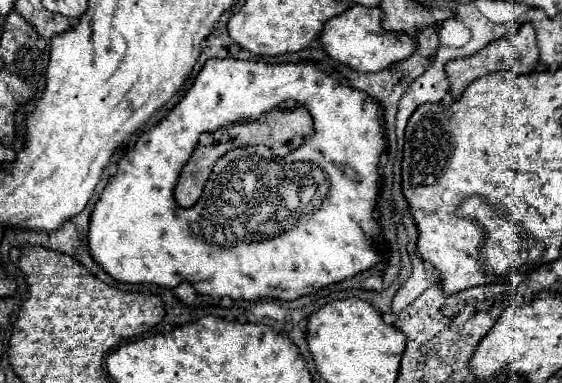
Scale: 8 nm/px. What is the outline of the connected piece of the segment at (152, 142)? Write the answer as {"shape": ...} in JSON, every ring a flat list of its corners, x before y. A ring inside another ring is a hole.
{"shape":[[210,59,206,61,206,65,202,67,202,71,198,73,194,85,188,89,188,93,182,97,182,101,164,117,164,121,160,121,158,125,154,125,152,129,148,129,144,133,144,145,136,145,134,151,128,153,128,157,124,157,118,163,118,173,110,177,104,193,100,195,94,211,92,211,92,219,90,219,90,229,88,229,88,247,92,251,92,259,96,259,96,263,116,281,122,283,134,283,134,285,160,285,160,287,168,287,174,289,180,283,188,281,194,285,194,289,202,295,210,295,210,297,232,297,232,299,244,299,244,301,258,301,264,297,270,299,280,299,280,301,292,301,296,297,308,295,316,289,322,289,330,283,336,281,344,281,354,277,356,273,362,273,370,267,374,267,380,257,374,249,374,237,380,233,378,223,374,221,372,213,376,207,376,199,378,199,378,161,380,161,380,153,384,151,384,137,382,137,382,127,376,119,376,111,378,111,378,103,368,97,366,93,342,85,336,79,328,77,326,73,318,71,314,65,310,63,264,63,264,61,240,61,240,59],[288,99,296,99,300,103,304,103,314,119,314,137,310,141,306,141,304,151,296,151,290,153,286,157,278,157,272,153,272,149,268,147,256,147,256,155,224,155,218,159,212,179,208,183,208,189,204,193,204,197,192,207,192,209,176,209,176,201,174,201,174,185,176,185,176,177,182,171,182,167,186,165,186,161,190,159,192,149,198,145,198,137,210,131,216,131,220,127,230,127,234,123,244,123,244,121,256,121,260,115,264,115,266,111,274,109,276,105,288,101]]}

